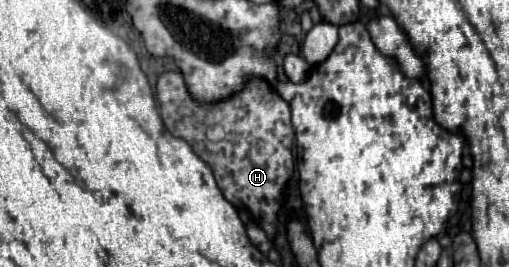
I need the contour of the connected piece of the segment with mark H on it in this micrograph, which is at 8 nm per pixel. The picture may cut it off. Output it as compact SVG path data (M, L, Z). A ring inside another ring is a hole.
M165 72L159 80L157 80L157 100L159 100L159 108L161 108L161 118L165 122L165 128L177 136L183 138L193 152L211 166L211 170L215 172L217 184L223 192L223 196L237 208L237 210L249 210L253 220L273 238L275 228L277 228L277 212L281 210L283 204L283 190L287 180L293 174L293 154L291 154L291 146L295 140L295 130L291 124L291 108L289 104L277 94L277 90L263 78L251 76L243 82L243 88L239 92L235 92L233 96L219 100L219 102L197 102L189 90L187 84L181 76L181 72ZM219 124L225 130L225 138L211 142L207 138L207 128Z

